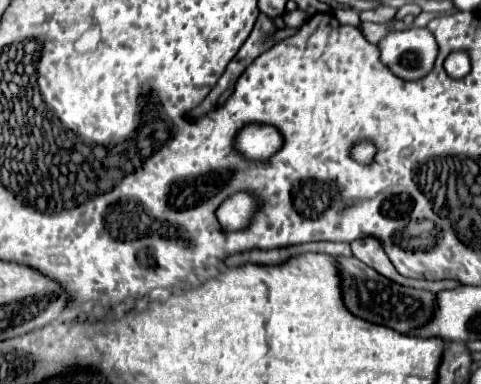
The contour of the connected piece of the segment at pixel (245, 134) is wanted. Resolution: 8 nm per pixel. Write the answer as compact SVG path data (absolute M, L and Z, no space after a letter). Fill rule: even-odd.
M246 124L234 138L234 148L252 162L268 162L284 146L284 138L276 126L270 124Z

